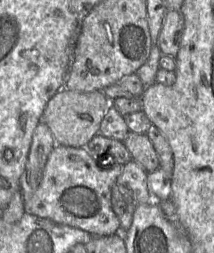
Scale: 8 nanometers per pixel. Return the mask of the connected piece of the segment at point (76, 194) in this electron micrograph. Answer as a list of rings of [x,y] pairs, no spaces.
[[[56,144],[48,157],[39,187],[29,200],[23,201],[24,210],[37,217],[84,230],[93,236],[122,233],[111,203],[112,187],[122,170],[120,164],[99,166],[86,147]]]

